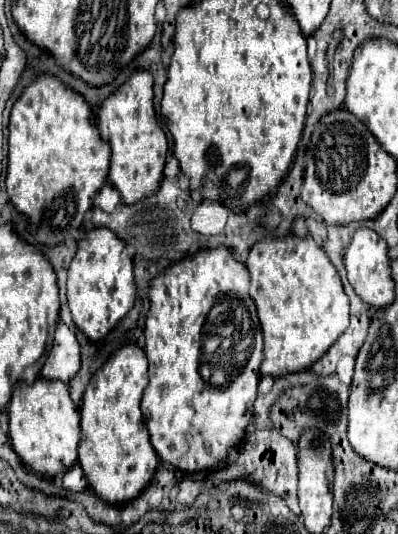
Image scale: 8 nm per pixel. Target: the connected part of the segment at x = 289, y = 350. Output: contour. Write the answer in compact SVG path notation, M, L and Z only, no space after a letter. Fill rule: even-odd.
M288 234L282 238L262 238L256 242L246 258L246 266L250 270L250 296L256 302L264 334L264 360L260 372L268 376L282 376L308 368L348 326L348 296L344 294L340 276L328 254L312 240L312 236Z

